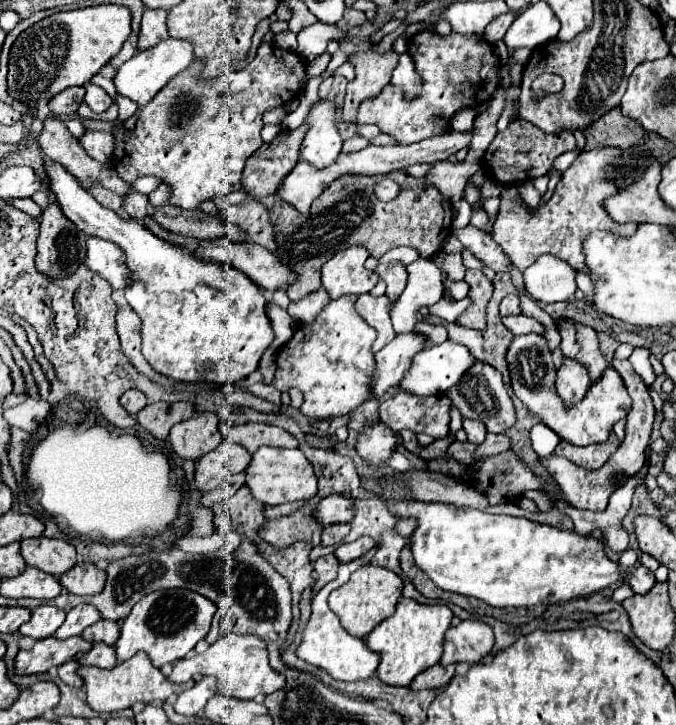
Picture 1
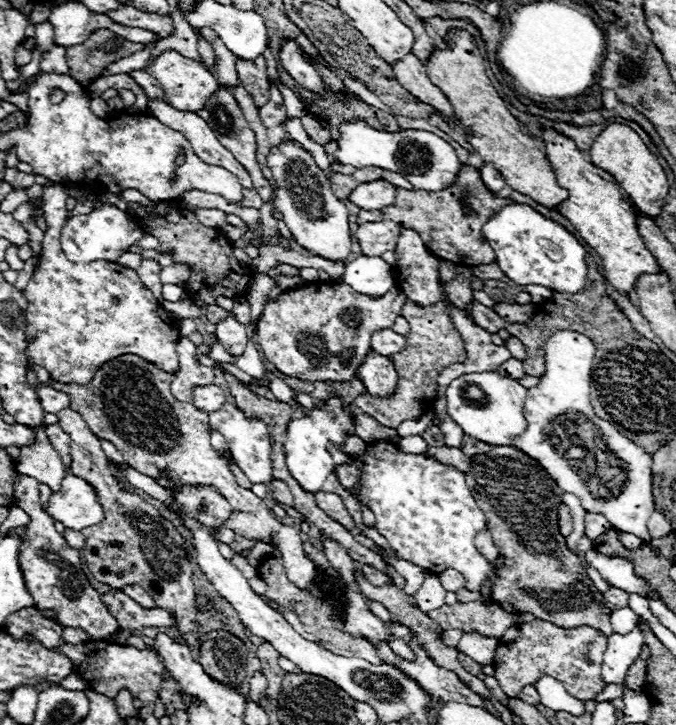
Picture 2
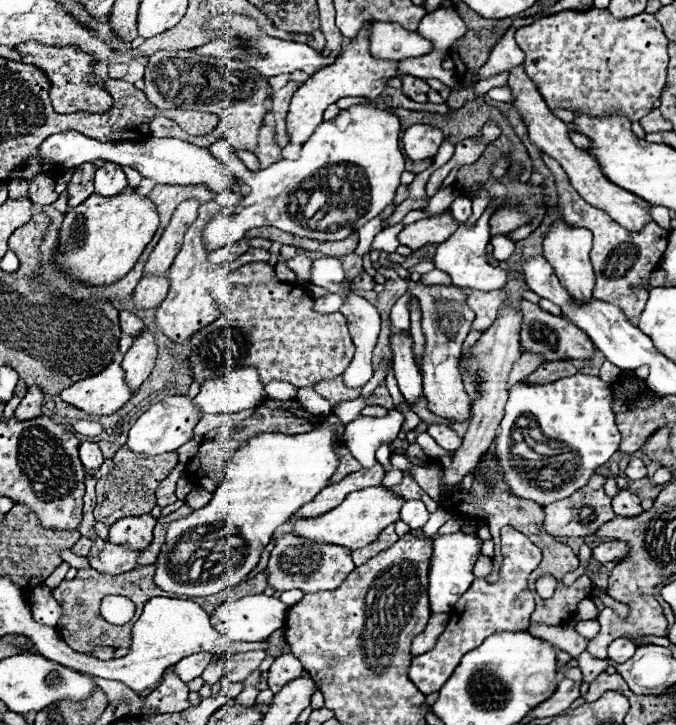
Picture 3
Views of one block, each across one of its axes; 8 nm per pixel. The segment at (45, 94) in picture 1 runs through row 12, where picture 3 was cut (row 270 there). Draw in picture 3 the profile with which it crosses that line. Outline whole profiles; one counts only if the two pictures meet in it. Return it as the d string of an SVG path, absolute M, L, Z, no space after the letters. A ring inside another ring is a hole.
M132 188L112 198L92 194L80 206L66 210L52 264L70 280L86 286L114 284L134 268L142 250L158 230L158 224L156 206L148 196L138 196Z

